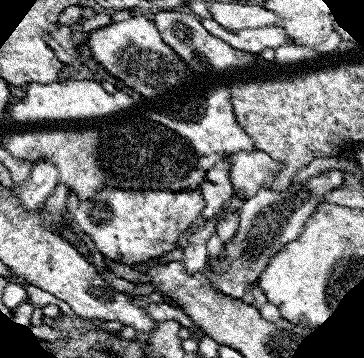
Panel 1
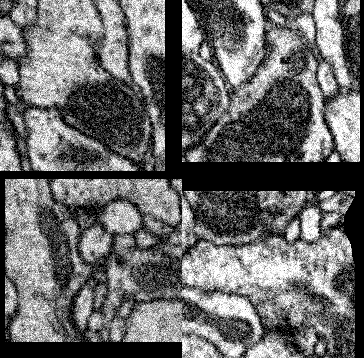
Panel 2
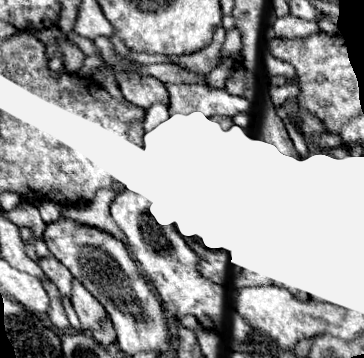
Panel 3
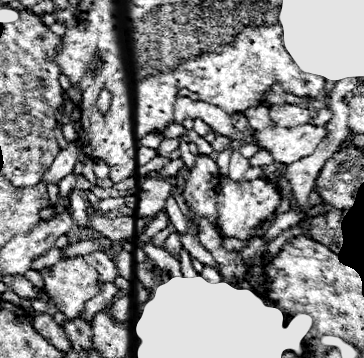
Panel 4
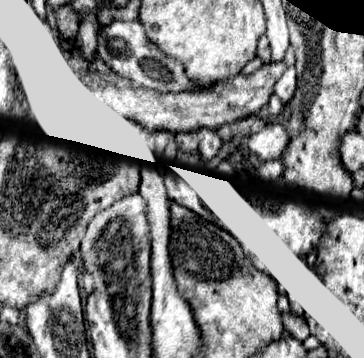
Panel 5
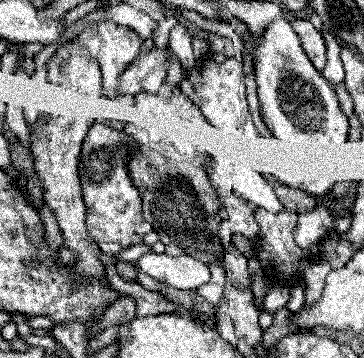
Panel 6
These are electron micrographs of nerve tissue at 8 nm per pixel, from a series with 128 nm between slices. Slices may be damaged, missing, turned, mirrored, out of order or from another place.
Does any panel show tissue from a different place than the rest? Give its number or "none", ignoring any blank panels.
4

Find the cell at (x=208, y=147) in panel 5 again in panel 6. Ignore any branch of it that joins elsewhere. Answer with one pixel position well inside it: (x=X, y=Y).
(x=236, y=218)

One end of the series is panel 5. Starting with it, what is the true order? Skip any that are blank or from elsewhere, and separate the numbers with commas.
5, 2, 1, 3, 6

